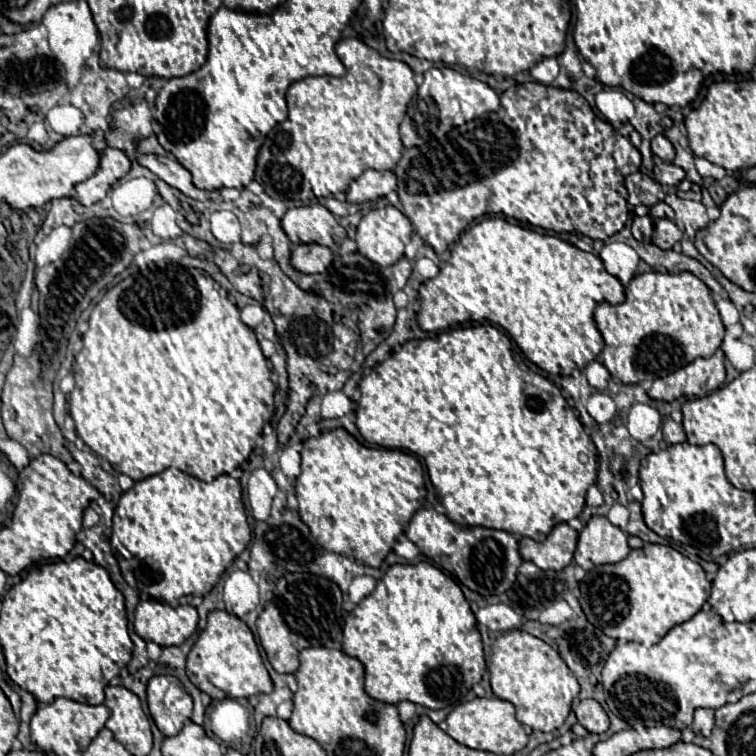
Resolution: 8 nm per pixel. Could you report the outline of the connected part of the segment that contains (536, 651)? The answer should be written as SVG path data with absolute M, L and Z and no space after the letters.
M519 629L507 631L495 639L489 673L493 693L513 703L517 719L537 731L559 729L571 711L573 697L579 693L579 683L559 653L545 641Z

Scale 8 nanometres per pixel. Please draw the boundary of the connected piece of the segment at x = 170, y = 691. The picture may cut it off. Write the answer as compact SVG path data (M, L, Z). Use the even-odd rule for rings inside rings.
M153 675L147 683L149 713L165 737L177 735L191 717L193 701L173 675Z

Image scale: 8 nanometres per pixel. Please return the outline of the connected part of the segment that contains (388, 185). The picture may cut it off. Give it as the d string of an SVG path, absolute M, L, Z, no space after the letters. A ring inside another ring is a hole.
M365 171L359 179L355 179L347 191L347 201L363 203L375 201L377 197L385 197L397 189L397 179L393 171Z

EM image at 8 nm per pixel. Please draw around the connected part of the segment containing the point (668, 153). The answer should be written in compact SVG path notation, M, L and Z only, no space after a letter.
M665 135L653 137L653 141L651 141L651 151L653 151L657 157L665 159L665 161L673 161L673 159L675 159L675 149L673 149L671 141L669 141Z

